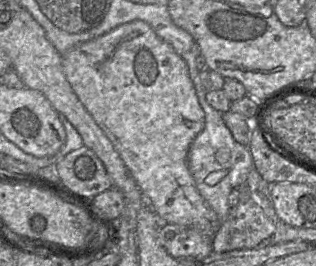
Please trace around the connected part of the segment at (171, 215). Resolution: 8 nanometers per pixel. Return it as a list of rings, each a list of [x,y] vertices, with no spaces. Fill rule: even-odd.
[[[135,20],[122,24],[102,36],[72,48],[66,54],[62,55],[62,67],[64,75],[73,91],[121,156],[127,169],[143,193],[145,204],[148,203],[163,222],[194,227],[202,233],[212,233],[212,236],[214,236],[221,222],[218,221],[215,212],[208,206],[199,193],[188,167],[189,148],[196,136],[205,127],[205,113],[199,103],[193,82],[189,77],[187,64],[174,51],[172,46],[160,39],[147,23]]]

